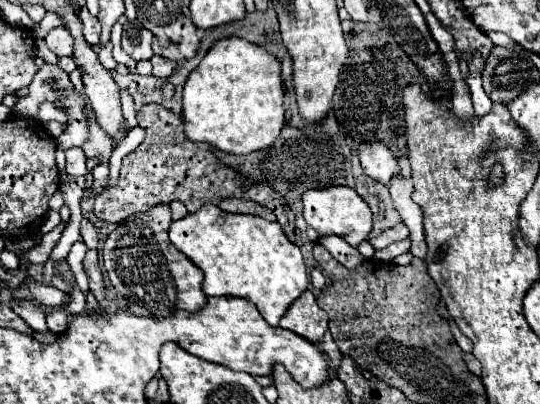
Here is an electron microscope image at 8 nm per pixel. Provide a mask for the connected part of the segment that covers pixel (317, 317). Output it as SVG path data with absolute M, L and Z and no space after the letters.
M306 289L280 319L280 327L310 339L312 343L318 343L328 329L328 315L318 307L314 293Z

